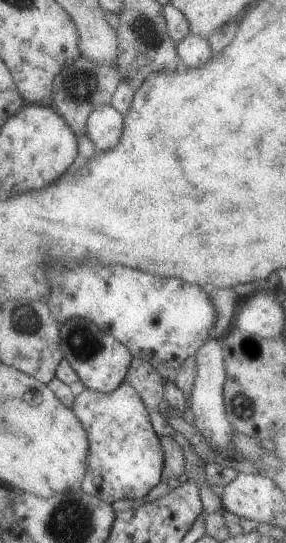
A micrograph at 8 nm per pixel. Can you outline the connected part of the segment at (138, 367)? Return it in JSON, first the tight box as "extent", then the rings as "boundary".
{"extent":[125,357,164,410],"boundary":[[[132,357],[126,370],[125,383],[129,383],[143,404],[151,410],[157,410],[158,404],[164,401],[163,385],[160,374],[145,360]]]}

